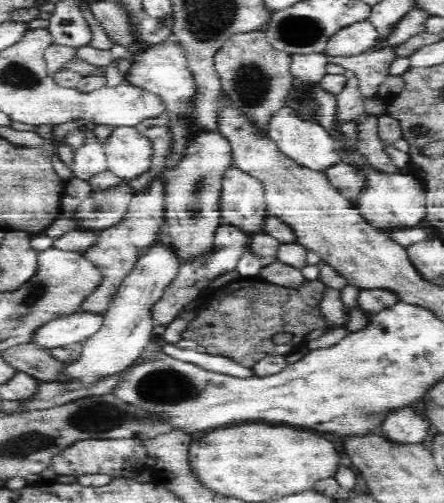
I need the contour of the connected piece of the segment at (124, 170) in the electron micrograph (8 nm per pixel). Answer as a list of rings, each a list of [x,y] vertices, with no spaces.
[[[136,126],[115,128],[106,140],[103,148],[108,159],[108,171],[123,181],[129,182],[139,179],[151,171],[154,145],[152,139],[139,131]]]

